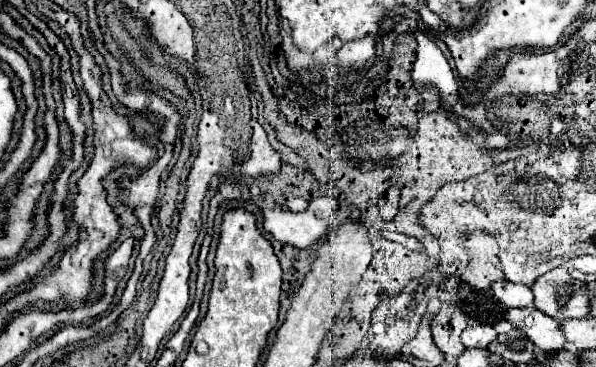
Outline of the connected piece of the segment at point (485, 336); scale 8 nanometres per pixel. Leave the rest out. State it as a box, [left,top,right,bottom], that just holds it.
[460,325,496,349]

